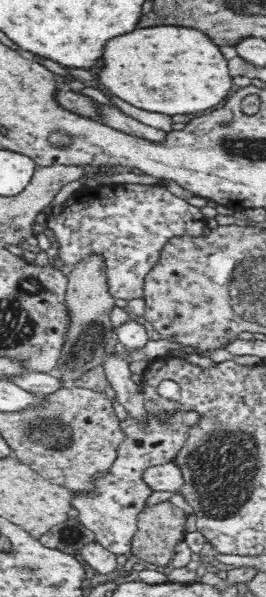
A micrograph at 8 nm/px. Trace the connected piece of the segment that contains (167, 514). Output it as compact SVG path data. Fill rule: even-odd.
M166 501L165 503L149 503L140 513L137 521L138 529L131 541L131 554L140 561L156 566L166 566L173 561L176 554L176 543L185 539L185 525L188 517L183 509Z

